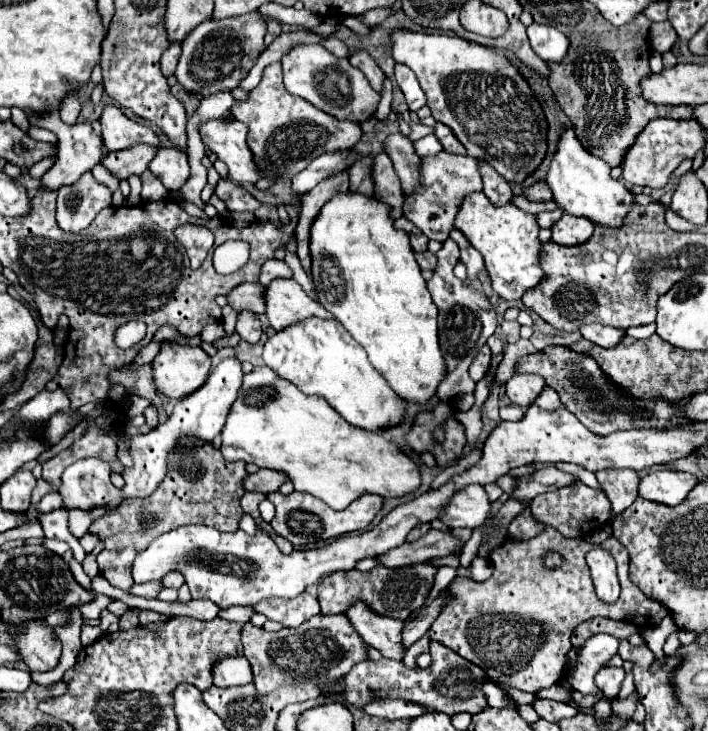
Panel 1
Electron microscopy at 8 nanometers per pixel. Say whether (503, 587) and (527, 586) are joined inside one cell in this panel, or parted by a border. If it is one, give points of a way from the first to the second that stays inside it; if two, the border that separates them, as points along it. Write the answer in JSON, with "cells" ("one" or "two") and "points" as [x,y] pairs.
{"cells":"one","points":[[515,586]]}

